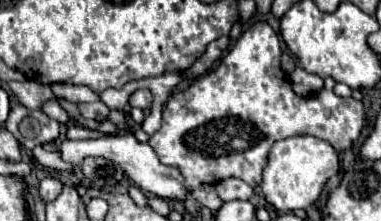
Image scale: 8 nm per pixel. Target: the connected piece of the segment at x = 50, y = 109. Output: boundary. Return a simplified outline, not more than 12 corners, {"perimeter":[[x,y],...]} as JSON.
{"perimeter":[[48,99],[40,107],[58,123],[68,123],[68,113],[56,99]]}

